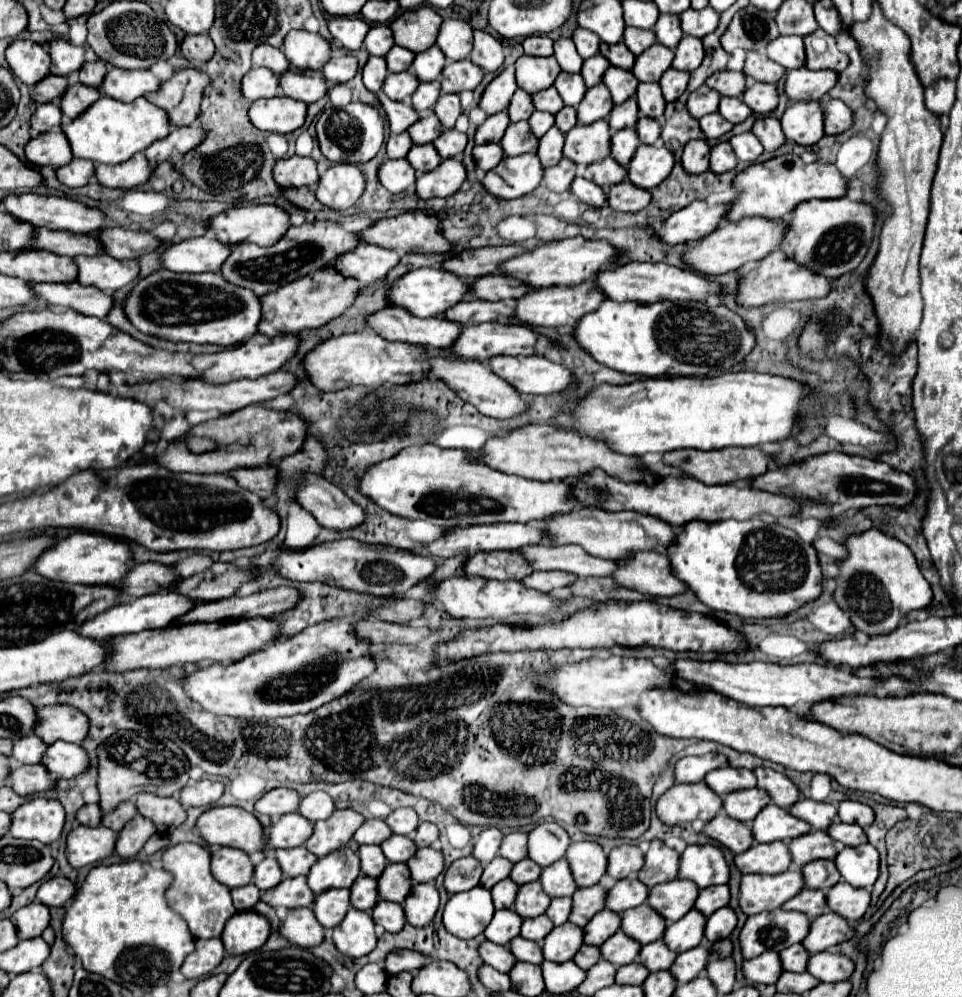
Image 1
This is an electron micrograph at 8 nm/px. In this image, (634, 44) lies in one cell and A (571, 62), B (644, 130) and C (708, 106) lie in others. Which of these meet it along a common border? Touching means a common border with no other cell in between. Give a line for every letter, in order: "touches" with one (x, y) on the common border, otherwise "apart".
A: apart
B: apart
C: apart

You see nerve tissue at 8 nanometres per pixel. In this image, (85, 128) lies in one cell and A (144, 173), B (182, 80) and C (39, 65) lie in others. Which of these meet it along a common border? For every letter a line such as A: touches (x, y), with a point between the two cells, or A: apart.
A: touches (122, 161)
B: touches (161, 109)
C: apart

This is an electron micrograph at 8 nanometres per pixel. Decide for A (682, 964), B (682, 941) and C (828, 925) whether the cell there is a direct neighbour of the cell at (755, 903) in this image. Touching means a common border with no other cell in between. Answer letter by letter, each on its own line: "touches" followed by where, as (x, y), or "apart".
A: apart
B: apart
C: apart

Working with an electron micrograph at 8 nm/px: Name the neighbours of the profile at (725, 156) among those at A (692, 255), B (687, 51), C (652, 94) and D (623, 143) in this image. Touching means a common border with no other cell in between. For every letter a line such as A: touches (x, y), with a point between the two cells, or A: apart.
A: apart
B: apart
C: apart
D: apart

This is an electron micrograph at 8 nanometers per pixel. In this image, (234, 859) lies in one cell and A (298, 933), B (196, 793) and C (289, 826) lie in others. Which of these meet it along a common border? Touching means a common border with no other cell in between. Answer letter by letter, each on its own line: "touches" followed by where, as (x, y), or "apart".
A: apart
B: apart
C: apart

